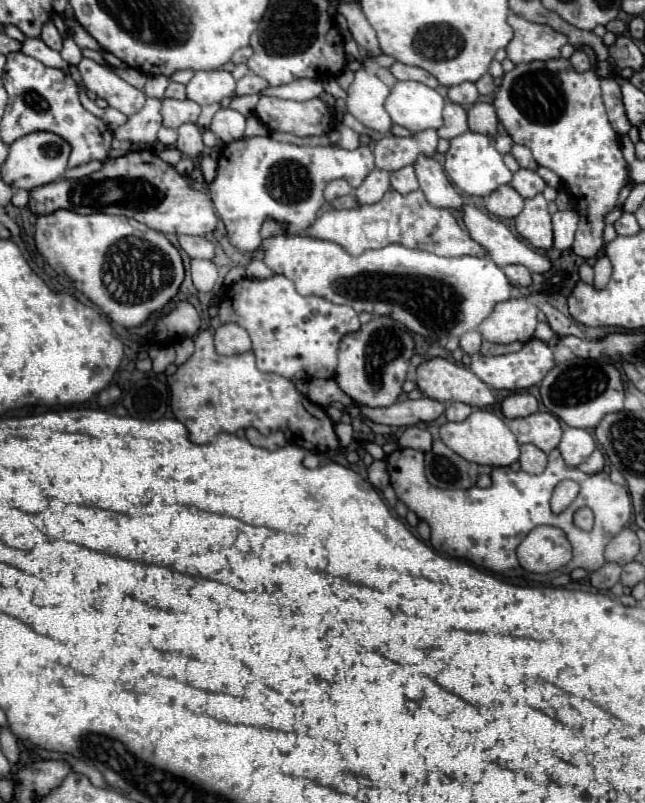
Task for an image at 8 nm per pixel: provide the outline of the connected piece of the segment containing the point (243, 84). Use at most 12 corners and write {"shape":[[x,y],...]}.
{"shape":[[249,73],[237,81],[235,95],[253,95],[269,87],[263,77]]}

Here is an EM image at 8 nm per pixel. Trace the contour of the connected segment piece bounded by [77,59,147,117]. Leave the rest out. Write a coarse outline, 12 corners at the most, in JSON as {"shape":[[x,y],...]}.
{"shape":[[81,59],[85,89],[127,117],[145,103],[145,93],[103,65]]}

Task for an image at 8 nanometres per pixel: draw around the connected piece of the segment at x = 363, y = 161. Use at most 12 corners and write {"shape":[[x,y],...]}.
{"shape":[[249,137],[219,151],[209,185],[231,243],[265,219],[303,233],[333,179],[359,187],[367,145]]}

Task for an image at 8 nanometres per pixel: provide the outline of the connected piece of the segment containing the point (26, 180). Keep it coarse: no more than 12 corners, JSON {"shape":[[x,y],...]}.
{"shape":[[47,131],[9,147],[3,181],[31,191],[67,171],[69,143]]}

